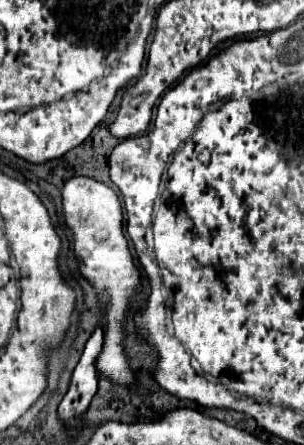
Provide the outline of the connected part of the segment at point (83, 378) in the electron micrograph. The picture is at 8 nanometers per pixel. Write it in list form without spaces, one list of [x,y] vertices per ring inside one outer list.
[[[96,326],[96,330],[90,336],[90,340],[86,342],[82,358],[74,370],[72,384],[58,406],[60,418],[68,424],[78,424],[74,418],[88,408],[92,396],[96,394],[98,374],[100,374],[96,368],[96,362],[102,352],[102,344],[104,344],[104,330],[102,330],[102,326]]]

